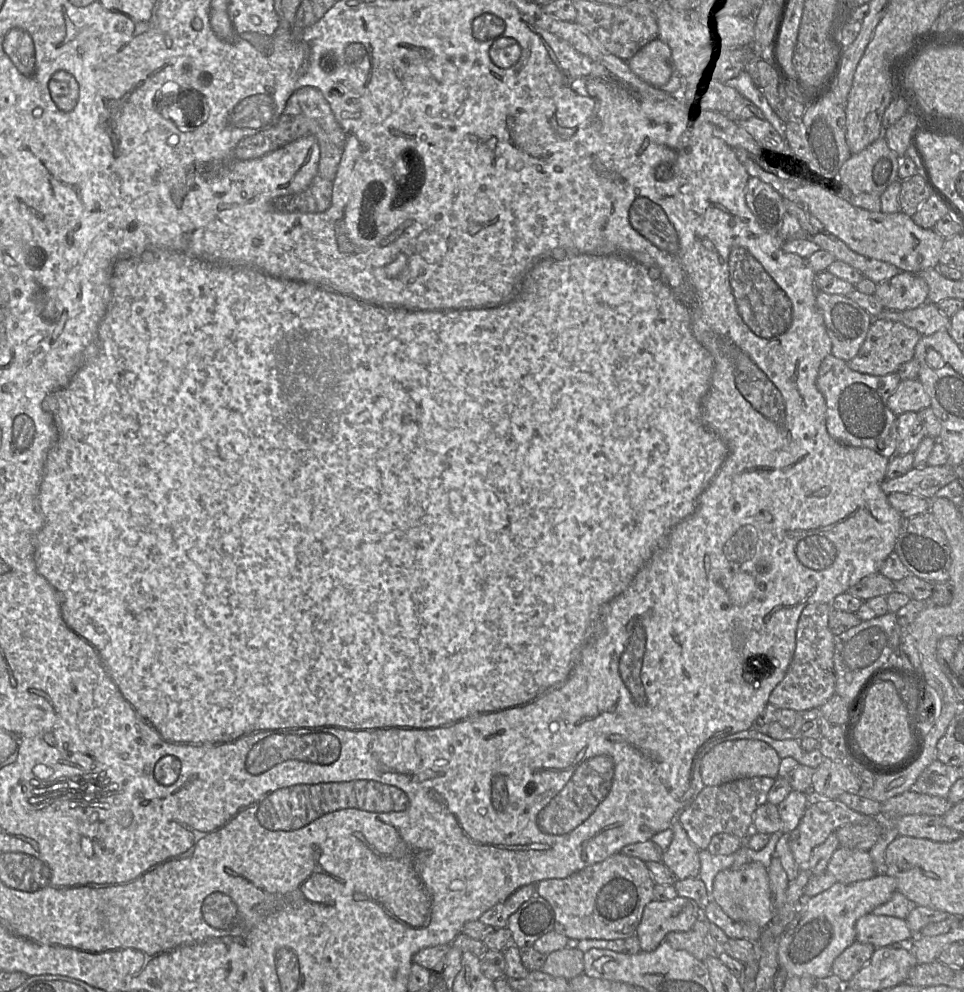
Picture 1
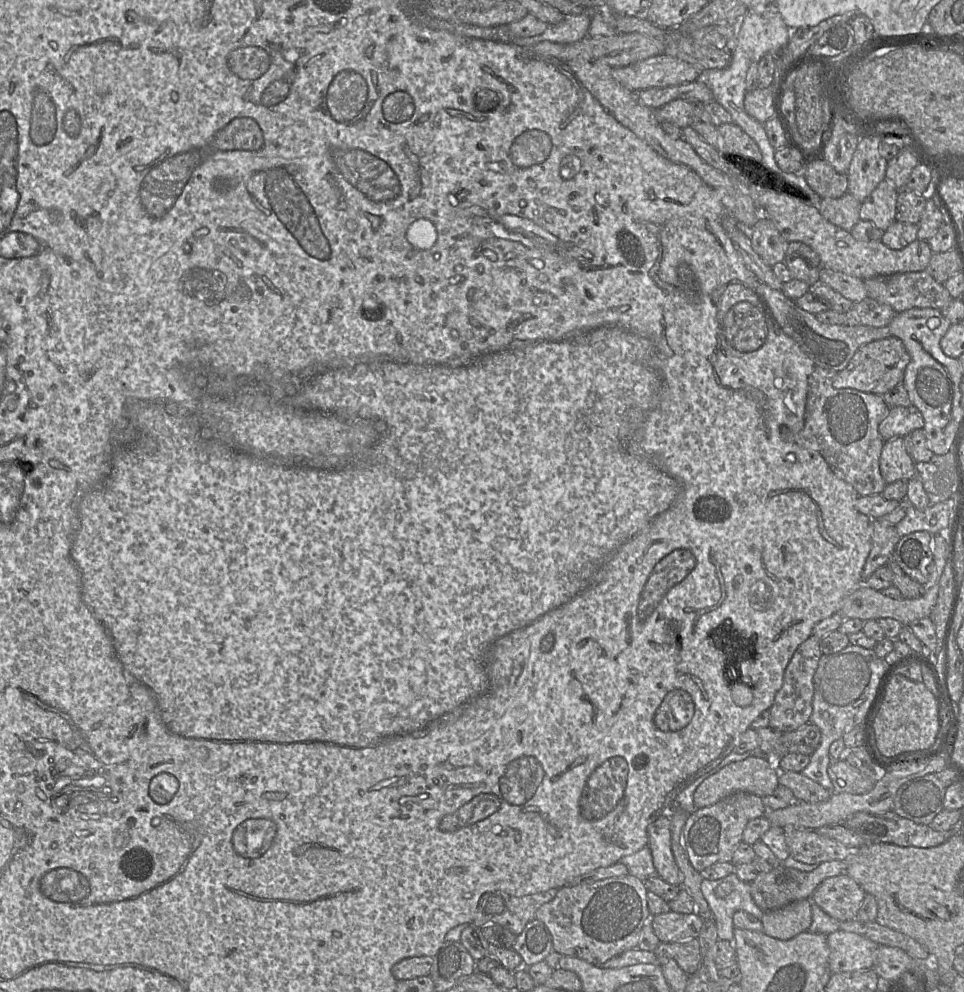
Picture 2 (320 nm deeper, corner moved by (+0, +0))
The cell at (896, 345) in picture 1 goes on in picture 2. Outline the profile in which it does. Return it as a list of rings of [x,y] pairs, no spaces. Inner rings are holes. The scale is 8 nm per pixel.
[[[894,336],[875,340],[861,346],[848,365],[838,372],[832,385],[836,389],[852,388],[862,392],[883,395],[900,383],[903,383],[905,369],[910,356],[903,342]]]

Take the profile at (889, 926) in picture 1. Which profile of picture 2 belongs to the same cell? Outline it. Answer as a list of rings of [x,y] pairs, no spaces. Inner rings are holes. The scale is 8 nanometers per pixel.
[[[837,930],[827,936],[832,974],[873,968],[879,945],[852,932]]]

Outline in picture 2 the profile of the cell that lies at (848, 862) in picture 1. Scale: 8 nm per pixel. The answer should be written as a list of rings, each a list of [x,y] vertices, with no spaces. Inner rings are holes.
[[[845,872],[823,880],[811,898],[829,916],[844,922],[856,919],[865,894]]]

